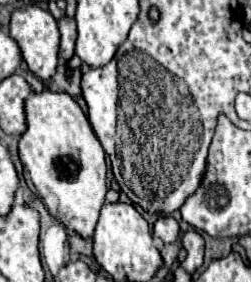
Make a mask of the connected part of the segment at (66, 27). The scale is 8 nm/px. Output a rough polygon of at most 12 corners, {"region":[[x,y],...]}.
{"region":[[63,16],[59,20],[61,56],[73,56],[77,26],[75,18]]}

